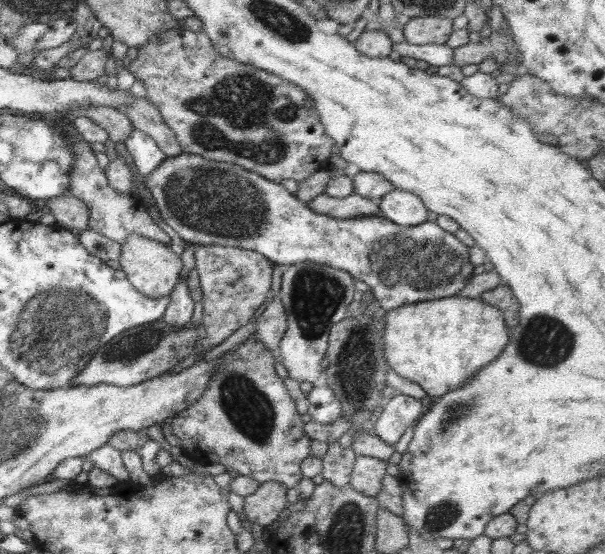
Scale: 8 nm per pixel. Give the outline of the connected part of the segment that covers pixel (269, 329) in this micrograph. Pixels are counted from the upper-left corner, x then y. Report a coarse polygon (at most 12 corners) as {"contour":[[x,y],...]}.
{"contour":[[272,294],[255,332],[272,352],[288,329],[280,296]]}

